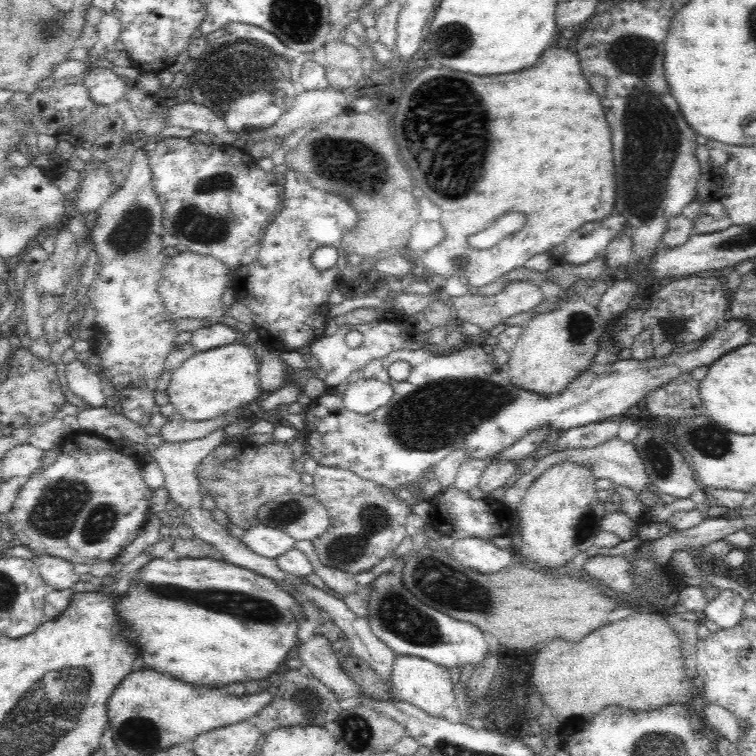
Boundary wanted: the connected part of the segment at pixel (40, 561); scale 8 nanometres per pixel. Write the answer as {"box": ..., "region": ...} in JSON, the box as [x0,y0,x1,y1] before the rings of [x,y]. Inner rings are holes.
{"box":[34,555,80,590],"region":[[[50,555],[37,556],[34,561],[49,590],[68,590],[80,581],[72,563]]]}

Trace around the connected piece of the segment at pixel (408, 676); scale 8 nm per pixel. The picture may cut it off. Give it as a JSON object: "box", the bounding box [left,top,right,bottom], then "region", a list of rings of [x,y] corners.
{"box":[391,655,454,718],"region":[[[396,655],[391,682],[400,701],[412,703],[422,709],[426,715],[440,718],[444,716],[445,710],[454,704],[454,683],[450,679],[450,673],[446,667],[429,660],[415,656]]]}

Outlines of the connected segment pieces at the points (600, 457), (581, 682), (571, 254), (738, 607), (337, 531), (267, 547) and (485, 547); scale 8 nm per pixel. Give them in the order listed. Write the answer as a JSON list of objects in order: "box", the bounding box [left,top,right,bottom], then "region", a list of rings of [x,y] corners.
[{"box":[505,435,648,509],"region":[[[618,435],[612,436],[608,442],[604,444],[598,444],[594,448],[566,448],[558,451],[544,451],[536,461],[536,465],[532,470],[525,473],[520,479],[517,480],[512,486],[506,488],[505,506],[510,509],[516,509],[519,506],[522,498],[525,496],[528,488],[536,481],[543,473],[558,464],[574,464],[581,468],[588,468],[596,479],[608,479],[611,480],[614,485],[626,486],[636,492],[641,492],[646,489],[648,484],[648,476],[646,475],[642,459],[636,450],[635,444],[630,441],[624,441],[620,439]]]},{"box":[531,614,695,724],"region":[[[658,614],[626,616],[590,632],[580,644],[562,642],[556,646],[554,640],[554,644],[536,654],[531,678],[543,704],[550,707],[561,724],[573,717],[588,721],[603,708],[616,704],[646,711],[666,704],[691,703],[695,696],[692,678],[685,669],[681,640]]]},{"box":[550,211,626,264],"region":[[[612,211],[599,221],[577,228],[562,244],[554,247],[550,254],[556,263],[586,264],[586,261],[604,257],[608,242],[618,232],[626,231],[626,219]]]},{"box":[704,589,744,628],"region":[[[721,589],[708,602],[704,616],[716,623],[719,628],[736,625],[743,618],[744,597],[734,589]]]},{"box":[311,466,411,575],"region":[[[319,466],[311,476],[315,499],[328,512],[330,526],[326,533],[312,541],[318,561],[324,566],[357,575],[367,574],[388,555],[393,555],[407,537],[405,524],[411,514],[409,502],[402,502],[396,493],[379,488],[342,468]]]},{"box":[241,523,296,559],"region":[[[257,523],[245,529],[241,542],[256,555],[275,559],[296,546],[295,541],[286,532]]]},{"box":[448,539,512,573],"region":[[[458,539],[448,550],[449,555],[461,565],[482,573],[494,573],[512,562],[511,549],[497,548],[485,539]]]}]

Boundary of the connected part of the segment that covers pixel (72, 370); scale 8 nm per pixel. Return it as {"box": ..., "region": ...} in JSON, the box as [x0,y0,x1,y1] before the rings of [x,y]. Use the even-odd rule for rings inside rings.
{"box":[65,361,106,407],"region":[[[73,361],[66,364],[65,376],[70,390],[84,400],[91,407],[104,407],[106,397],[102,393],[100,378],[95,370],[89,370],[82,365],[81,361]]]}

